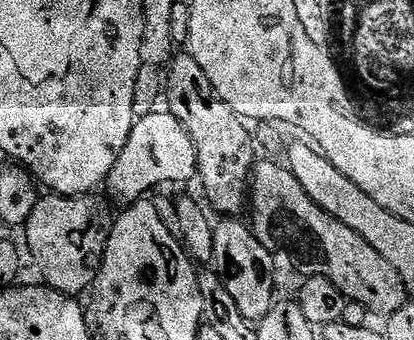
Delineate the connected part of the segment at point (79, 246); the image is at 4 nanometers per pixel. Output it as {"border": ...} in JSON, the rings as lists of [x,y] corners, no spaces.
{"border":[[[53,192],[47,193],[39,197],[35,210],[24,225],[30,254],[34,257],[39,272],[46,277],[43,278],[45,285],[52,290],[59,290],[62,294],[78,296],[81,295],[81,290],[89,291],[94,285],[98,267],[102,265],[102,253],[110,239],[110,229],[114,226],[115,215],[110,214],[112,206],[105,197],[94,197],[98,196],[63,196]]]}

